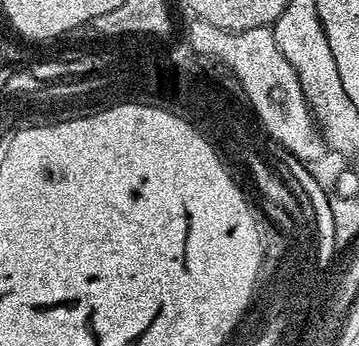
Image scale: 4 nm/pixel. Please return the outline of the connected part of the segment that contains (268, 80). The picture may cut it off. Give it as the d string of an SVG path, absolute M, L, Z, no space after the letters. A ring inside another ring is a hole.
M193 20L186 33L192 38L193 45L204 52L216 53L224 57L240 75L241 81L251 94L252 101L268 124L268 129L279 137L280 141L291 146L294 155L301 154L307 159L318 159L326 153L326 145L321 134L316 134L317 122L309 109L302 87L298 83L298 75L294 67L278 51L278 43L274 43L274 35L267 25L250 27L250 31L226 31L214 27L214 23Z

